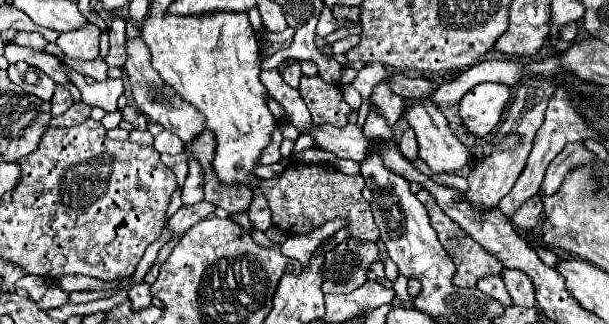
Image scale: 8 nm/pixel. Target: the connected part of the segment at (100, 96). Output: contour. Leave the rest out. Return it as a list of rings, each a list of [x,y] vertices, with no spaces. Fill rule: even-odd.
[[[59,59],[61,67],[69,73],[71,83],[81,91],[81,99],[85,99],[89,105],[93,107],[101,107],[107,113],[117,109],[117,99],[123,95],[123,79],[109,79],[103,83],[87,83],[85,77],[77,71],[73,71],[73,67],[67,67],[67,63],[63,59]]]

